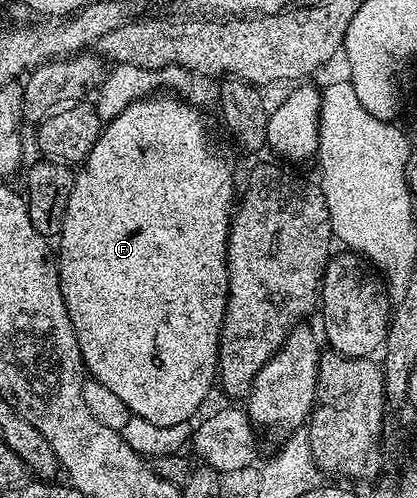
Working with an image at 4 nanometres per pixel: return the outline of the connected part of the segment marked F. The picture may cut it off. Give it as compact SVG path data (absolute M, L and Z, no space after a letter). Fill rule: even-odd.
M158 93L153 97L137 99L132 105L128 105L128 109L124 109L124 113L120 113L120 117L116 117L112 122L105 124L102 128L102 135L96 141L96 145L88 153L88 157L77 168L74 177L74 188L68 197L68 209L62 217L62 234L57 240L59 251L56 251L56 266L58 269L58 284L62 290L64 297L64 305L68 309L68 317L74 326L74 332L78 338L80 345L80 353L82 354L82 362L85 370L96 380L100 381L100 385L108 385L108 389L112 389L112 393L116 393L116 397L120 397L120 401L124 401L124 405L128 405L131 416L138 416L147 419L152 425L170 426L177 425L180 422L191 422L198 411L198 406L206 399L206 394L213 388L216 383L218 374L218 338L222 332L222 322L226 316L226 299L228 293L228 269L226 268L226 246L228 245L228 237L230 236L230 220L232 212L236 207L236 191L234 195L234 171L230 168L230 163L221 155L220 152L214 151L214 147L210 144L210 135L206 132L206 123L202 120L203 112L199 108L192 107L185 103L183 99L171 97L166 93Z

